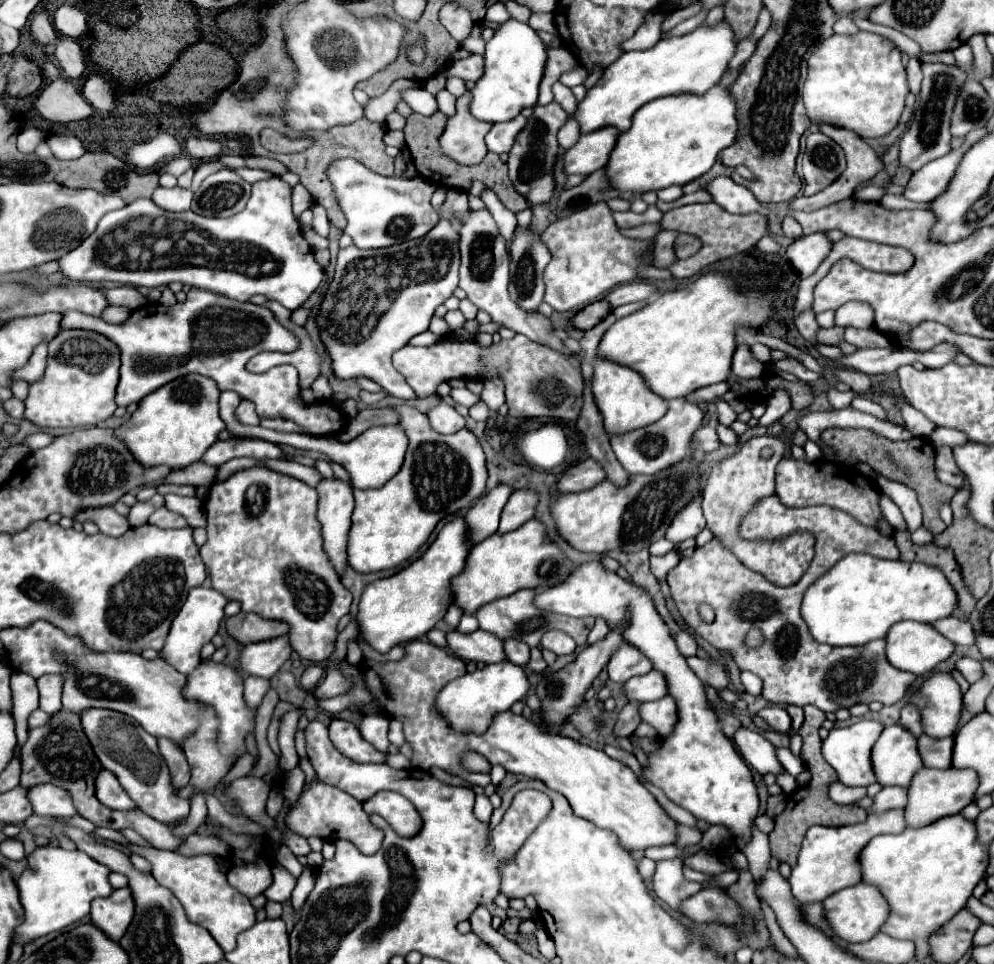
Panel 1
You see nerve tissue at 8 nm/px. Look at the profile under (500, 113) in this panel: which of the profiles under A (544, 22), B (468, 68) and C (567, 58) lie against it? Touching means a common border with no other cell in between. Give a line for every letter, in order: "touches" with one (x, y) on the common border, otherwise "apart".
A: touches (531, 27)
B: touches (483, 69)
C: touches (542, 75)

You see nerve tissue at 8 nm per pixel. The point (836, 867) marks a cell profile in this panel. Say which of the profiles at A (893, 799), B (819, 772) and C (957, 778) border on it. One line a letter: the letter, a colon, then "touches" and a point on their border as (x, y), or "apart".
A: touches (886, 811)
B: touches (825, 825)
C: touches (904, 818)

